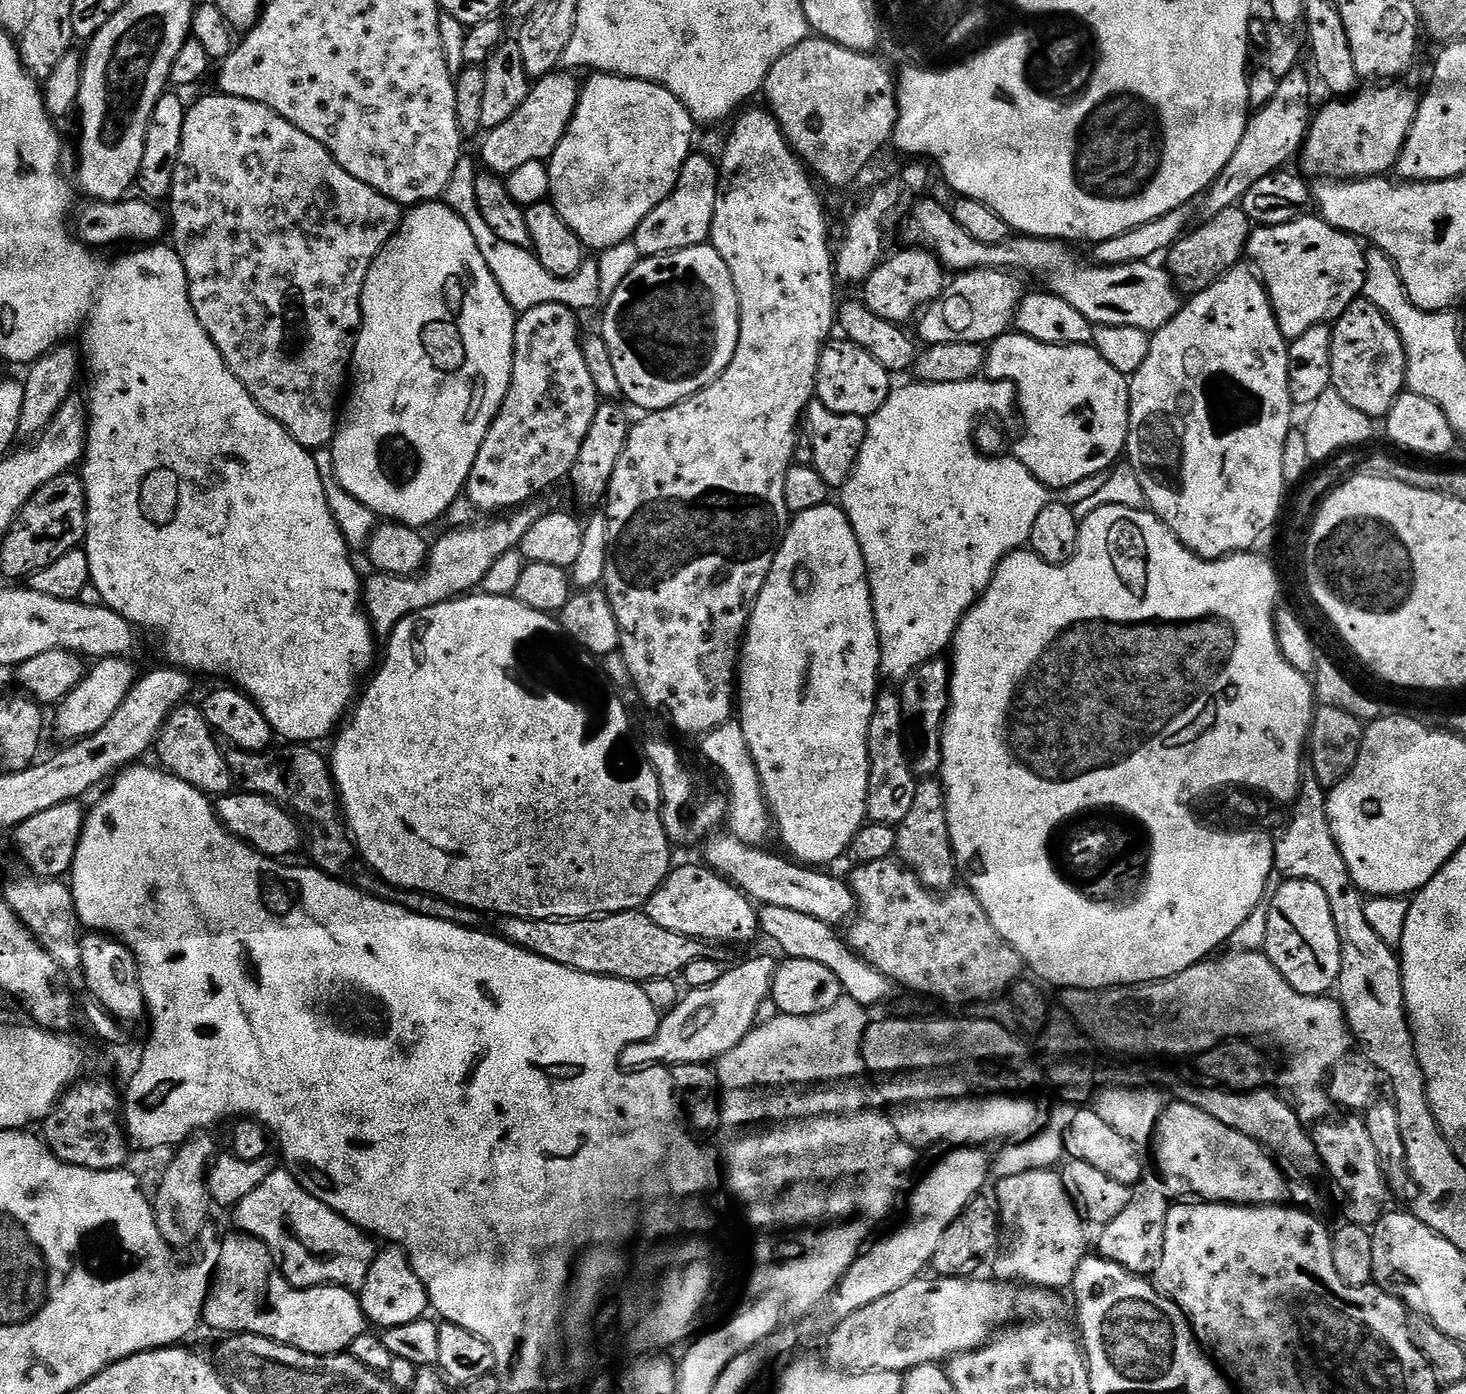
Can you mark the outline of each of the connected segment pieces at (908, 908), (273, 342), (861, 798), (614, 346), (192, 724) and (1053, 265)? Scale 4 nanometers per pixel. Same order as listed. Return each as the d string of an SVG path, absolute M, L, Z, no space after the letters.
M892 856L878 858L869 864L856 864L853 869L850 883L852 893L856 895L856 911L846 939L856 952L886 974L889 980L897 985L905 984L916 992L933 992L952 1004L977 1006L999 1001L1021 979L1019 953L998 930L994 930L994 922L990 922L982 902L971 888L953 886L947 890L930 889L907 864Z
M215 95L202 97L196 105L188 108L186 114L186 122L182 128L182 150L178 150L170 197L170 240L172 236L171 243L182 258L182 266L186 266L188 293L194 306L194 314L198 314L198 322L204 327L206 334L210 334L214 346L218 346L228 369L235 374L238 382L246 386L246 390L250 390L258 406L266 410L270 418L278 421L303 448L327 448L337 434L338 409L342 404L342 393L350 380L352 355L362 318L362 286L374 258L378 258L386 242L390 242L392 235L400 228L402 208L394 201L377 194L370 186L366 186L366 182L358 182L354 174L346 174L346 170L338 166L338 162L328 153L326 146L322 146L322 142L314 142L310 134L302 134L298 126L286 122L286 118L282 118L274 110L246 98Z
M832 502L814 506L814 510L797 512L791 517L788 533L785 534L784 541L774 558L774 566L770 566L770 574L758 594L756 604L752 607L752 616L744 633L738 661L738 719L742 726L742 734L746 734L746 746L750 746L750 754L758 770L758 778L764 791L764 802L768 805L775 831L776 828L780 831L780 840L788 847L787 855L805 866L828 866L831 860L838 859L840 855L843 857L852 844L854 834L858 834L858 830L866 822L870 774L868 731L878 695L876 683L879 680L882 680L880 635L876 629L872 591L868 585L864 555L858 546L858 538L850 526L848 515L845 514L843 507Z
M711 243L690 246L686 250L677 252L667 252L661 256L645 256L640 264L634 266L630 276L618 286L612 297L606 300L604 308L604 329L602 335L606 346L610 346L610 358L614 361L614 371L618 377L618 386L620 387L623 399L628 399L630 403L637 404L644 408L645 413L666 410L678 402L682 402L688 396L693 396L698 390L702 390L710 382L714 382L730 366L730 358L734 358L734 350L738 346L740 337L740 303L738 294L734 290L734 278L730 278L730 266L722 262L722 254L712 247Z
M192 702L179 704L168 714L166 722L156 736L154 756L165 772L182 778L182 782L190 782L199 792L212 798L219 798L233 791L234 783L227 760L225 749L220 748L218 739L211 726L206 722L203 707L192 705Z
M920 200L916 204L916 209L912 212L912 217L908 220L908 236L913 245L924 248L927 252L933 252L934 255L940 259L941 264L944 265L945 269L951 270L953 273L959 274L962 272L971 272L973 268L998 268L1001 270L1007 270L1013 274L1025 274L1024 272L1037 272L1042 279L1045 280L1047 291L1054 293L1058 298L1062 298L1066 302L1070 302L1070 306L1074 306L1074 310L1078 310L1078 314L1086 314L1086 318L1093 324L1105 324L1106 326L1138 326L1138 330L1147 332L1149 334L1157 332L1162 326L1166 326L1166 322L1170 322L1178 313L1182 307L1182 296L1178 291L1173 279L1171 272L1168 271L1167 267L1160 266L1155 268L1155 263L1152 262L1141 262L1138 264L1127 264L1126 266L1104 266L1103 264L1097 264L1095 262L1087 262L1083 264L1082 261L1076 257L1077 249L1073 247L1071 243L1062 240L1046 240L1043 236L1025 236L1023 234L1016 234L1011 237L1007 242L1002 244L983 244L982 242L974 242L974 238L970 238L970 234L966 234L966 230L962 230L962 226L958 226L958 222L954 222L951 211L947 207L944 208L936 200Z

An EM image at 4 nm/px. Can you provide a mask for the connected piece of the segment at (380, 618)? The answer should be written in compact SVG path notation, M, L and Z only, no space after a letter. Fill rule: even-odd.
M532 502L521 506L503 518L492 518L489 524L473 523L471 526L456 526L445 536L440 536L429 547L428 559L415 576L391 576L385 572L376 572L362 584L362 603L368 613L373 629L391 633L398 622L418 610L426 610L435 604L457 599L483 585L490 566L498 558L515 553L519 549L526 530L538 522L542 514L539 503ZM504 519L505 520L500 520Z

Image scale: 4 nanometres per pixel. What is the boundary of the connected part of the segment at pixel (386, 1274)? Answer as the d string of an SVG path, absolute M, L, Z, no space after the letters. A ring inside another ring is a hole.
M399 1250L388 1251L392 1252L377 1251L373 1255L372 1264L369 1265L368 1272L358 1288L360 1309L369 1325L376 1327L377 1324L377 1329L380 1330L406 1326L406 1322L421 1319L430 1308L428 1295L424 1293L422 1282L408 1264L408 1257Z

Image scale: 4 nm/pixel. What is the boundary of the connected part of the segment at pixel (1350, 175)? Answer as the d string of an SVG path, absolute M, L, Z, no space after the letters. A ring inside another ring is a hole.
M1384 82L1379 86L1364 86L1347 98L1336 98L1324 109L1311 117L1304 146L1299 153L1298 161L1304 169L1303 175L1308 178L1331 178L1333 181L1365 180L1368 176L1382 176L1391 173L1400 160L1406 146L1406 138L1412 129L1416 111L1420 105L1420 96L1412 88L1400 84L1404 82Z

